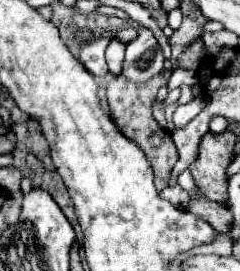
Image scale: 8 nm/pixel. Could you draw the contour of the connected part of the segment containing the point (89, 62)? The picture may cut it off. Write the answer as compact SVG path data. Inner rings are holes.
M109 30L109 32L105 32L105 34L97 36L95 40L85 42L85 44L81 46L81 50L79 50L81 62L83 62L85 68L87 68L91 74L95 74L95 76L105 76L105 74L109 72L107 62L105 62L105 48L109 46L113 34L115 34L115 32Z

